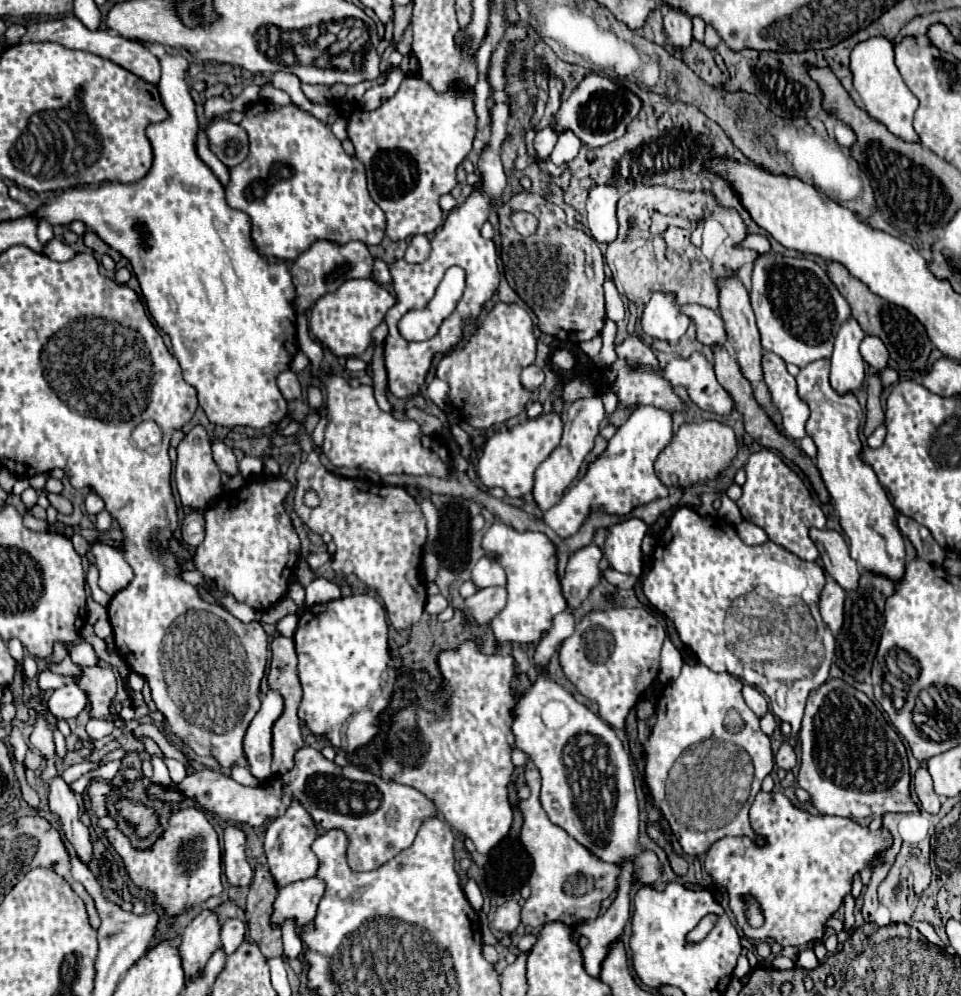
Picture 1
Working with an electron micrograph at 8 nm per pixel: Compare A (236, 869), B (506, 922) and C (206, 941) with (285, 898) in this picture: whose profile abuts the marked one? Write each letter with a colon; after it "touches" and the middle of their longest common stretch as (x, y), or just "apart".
A: apart
B: apart
C: apart

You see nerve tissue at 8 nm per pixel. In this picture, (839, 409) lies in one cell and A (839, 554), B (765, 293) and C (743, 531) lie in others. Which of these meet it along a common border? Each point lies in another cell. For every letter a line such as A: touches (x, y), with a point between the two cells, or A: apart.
A: touches (850, 554)
B: touches (815, 360)
C: apart

